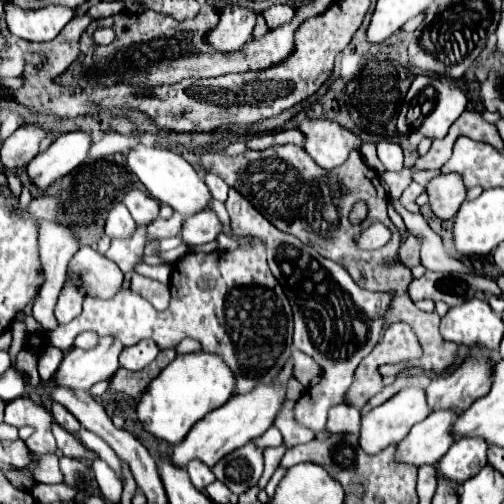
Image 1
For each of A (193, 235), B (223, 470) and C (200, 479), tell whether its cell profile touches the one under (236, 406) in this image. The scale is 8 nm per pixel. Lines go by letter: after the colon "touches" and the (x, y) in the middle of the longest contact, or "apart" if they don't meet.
A: apart
B: touches (231, 452)
C: touches (198, 461)

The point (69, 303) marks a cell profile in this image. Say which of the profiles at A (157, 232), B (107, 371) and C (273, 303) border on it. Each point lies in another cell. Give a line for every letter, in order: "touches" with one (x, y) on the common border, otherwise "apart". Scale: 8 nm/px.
A: apart
B: apart
C: touches (76, 316)

